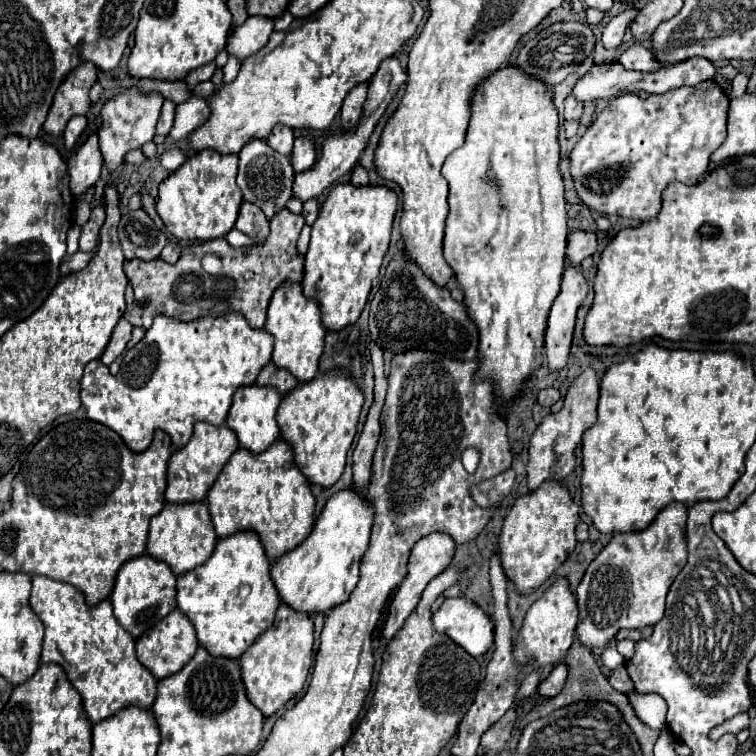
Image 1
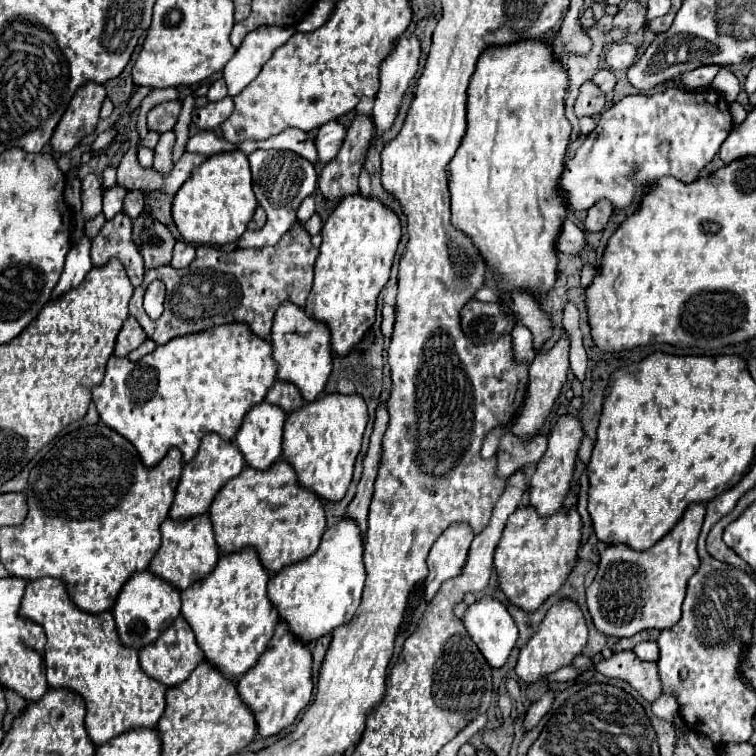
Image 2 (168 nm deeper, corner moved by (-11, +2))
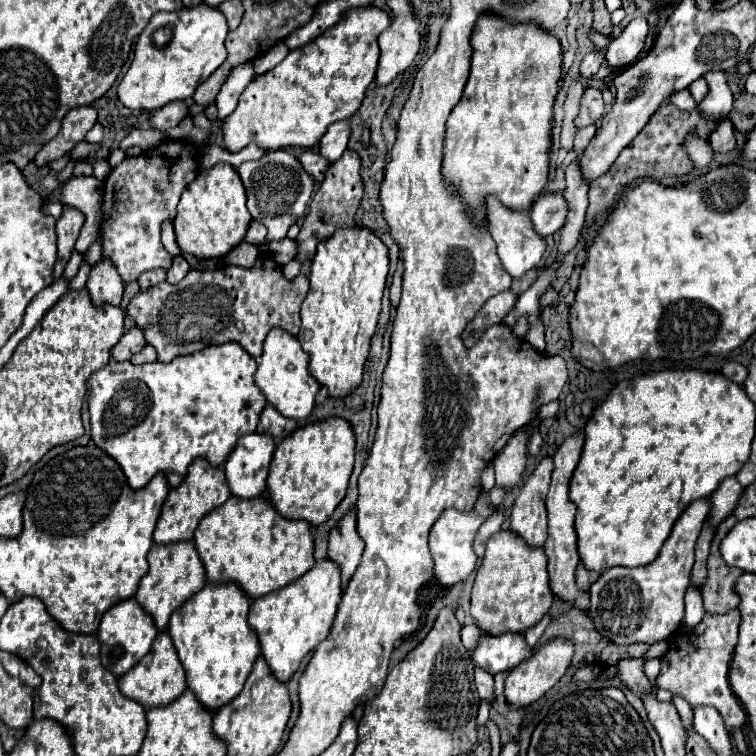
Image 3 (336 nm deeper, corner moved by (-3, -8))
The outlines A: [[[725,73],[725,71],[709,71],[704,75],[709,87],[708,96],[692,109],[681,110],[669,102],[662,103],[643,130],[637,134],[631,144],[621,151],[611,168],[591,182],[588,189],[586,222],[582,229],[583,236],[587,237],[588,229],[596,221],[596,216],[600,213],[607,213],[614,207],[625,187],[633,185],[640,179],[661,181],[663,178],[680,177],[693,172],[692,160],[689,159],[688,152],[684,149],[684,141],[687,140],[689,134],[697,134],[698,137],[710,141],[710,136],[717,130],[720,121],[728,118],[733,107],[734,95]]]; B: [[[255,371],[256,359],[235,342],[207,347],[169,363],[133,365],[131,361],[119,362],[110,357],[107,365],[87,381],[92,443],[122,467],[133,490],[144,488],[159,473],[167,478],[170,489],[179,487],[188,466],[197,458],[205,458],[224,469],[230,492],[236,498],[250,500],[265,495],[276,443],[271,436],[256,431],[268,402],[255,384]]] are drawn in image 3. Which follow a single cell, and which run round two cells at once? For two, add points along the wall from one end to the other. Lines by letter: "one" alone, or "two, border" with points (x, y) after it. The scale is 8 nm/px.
A: two, border (698, 105), (699, 113), (704, 118), (719, 121)
B: two, border (255, 431), (243, 435), (236, 442), (223, 467)

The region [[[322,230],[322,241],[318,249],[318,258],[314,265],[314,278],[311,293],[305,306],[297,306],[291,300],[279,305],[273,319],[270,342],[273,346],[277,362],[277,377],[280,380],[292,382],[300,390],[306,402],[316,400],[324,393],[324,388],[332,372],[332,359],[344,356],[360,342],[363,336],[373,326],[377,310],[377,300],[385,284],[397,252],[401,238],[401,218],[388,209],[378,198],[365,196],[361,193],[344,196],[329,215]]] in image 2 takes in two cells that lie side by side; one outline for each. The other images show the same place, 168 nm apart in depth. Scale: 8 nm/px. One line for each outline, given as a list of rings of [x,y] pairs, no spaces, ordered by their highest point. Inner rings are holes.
[[[357,193],[340,199],[326,221],[320,230],[321,247],[318,249],[311,293],[306,300],[304,310],[308,316],[327,324],[330,330],[332,352],[335,356],[344,356],[353,349],[353,345],[363,339],[375,322],[377,297],[389,280],[391,266],[402,236],[401,218],[394,209],[388,209],[378,198]]]
[[[287,300],[279,305],[277,313],[273,319],[270,342],[273,346],[275,361],[277,362],[277,377],[280,380],[292,382],[300,390],[306,402],[316,400],[324,393],[324,388],[332,372],[332,359],[335,355],[332,352],[330,330],[324,322],[308,316],[304,307],[297,306],[291,300]]]

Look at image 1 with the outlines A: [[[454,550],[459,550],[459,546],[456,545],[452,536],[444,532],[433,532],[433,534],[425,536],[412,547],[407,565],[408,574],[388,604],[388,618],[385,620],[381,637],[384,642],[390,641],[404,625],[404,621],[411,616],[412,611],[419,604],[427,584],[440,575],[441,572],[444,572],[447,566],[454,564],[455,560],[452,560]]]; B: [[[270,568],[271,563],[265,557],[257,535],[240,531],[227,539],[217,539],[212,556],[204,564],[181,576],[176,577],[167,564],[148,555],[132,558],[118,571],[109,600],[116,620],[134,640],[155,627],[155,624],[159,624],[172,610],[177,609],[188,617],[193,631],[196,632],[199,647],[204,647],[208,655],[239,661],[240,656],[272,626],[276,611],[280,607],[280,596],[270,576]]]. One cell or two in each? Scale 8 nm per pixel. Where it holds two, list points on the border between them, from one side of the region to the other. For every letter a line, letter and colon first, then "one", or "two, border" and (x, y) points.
A: one
B: two, border (177, 577), (175, 583), (175, 603), (177, 608)

